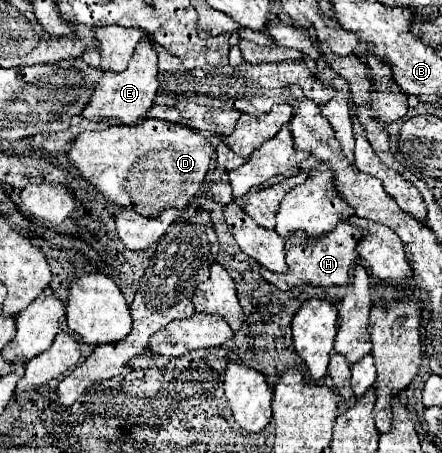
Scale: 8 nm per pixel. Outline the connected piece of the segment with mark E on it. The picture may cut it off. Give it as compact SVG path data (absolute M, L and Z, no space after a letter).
M146 37L146 41L140 41L136 45L136 51L124 73L104 73L102 81L98 81L98 89L94 89L94 97L88 101L82 115L92 121L120 119L116 123L122 123L122 125L140 123L138 119L144 117L150 105L154 103L156 91L158 91L156 75L158 75L158 53L154 49L152 37Z

